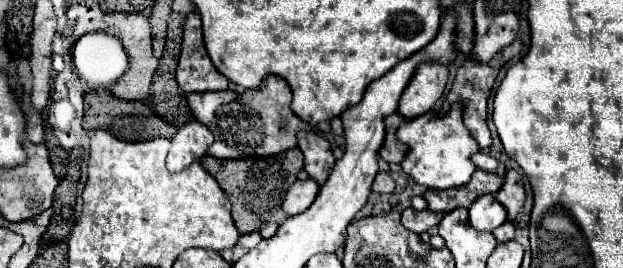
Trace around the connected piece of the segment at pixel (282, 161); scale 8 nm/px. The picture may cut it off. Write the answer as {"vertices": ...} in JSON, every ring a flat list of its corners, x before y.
{"vertices":[[293,147,285,153,273,155,273,157,251,157,251,159,213,159,211,155,205,155,199,161,223,187,227,197,233,203,233,219,239,233,253,233,261,231,271,215,281,207,283,195,291,187,291,183,297,181,297,173,303,169,303,155,299,147]]}

